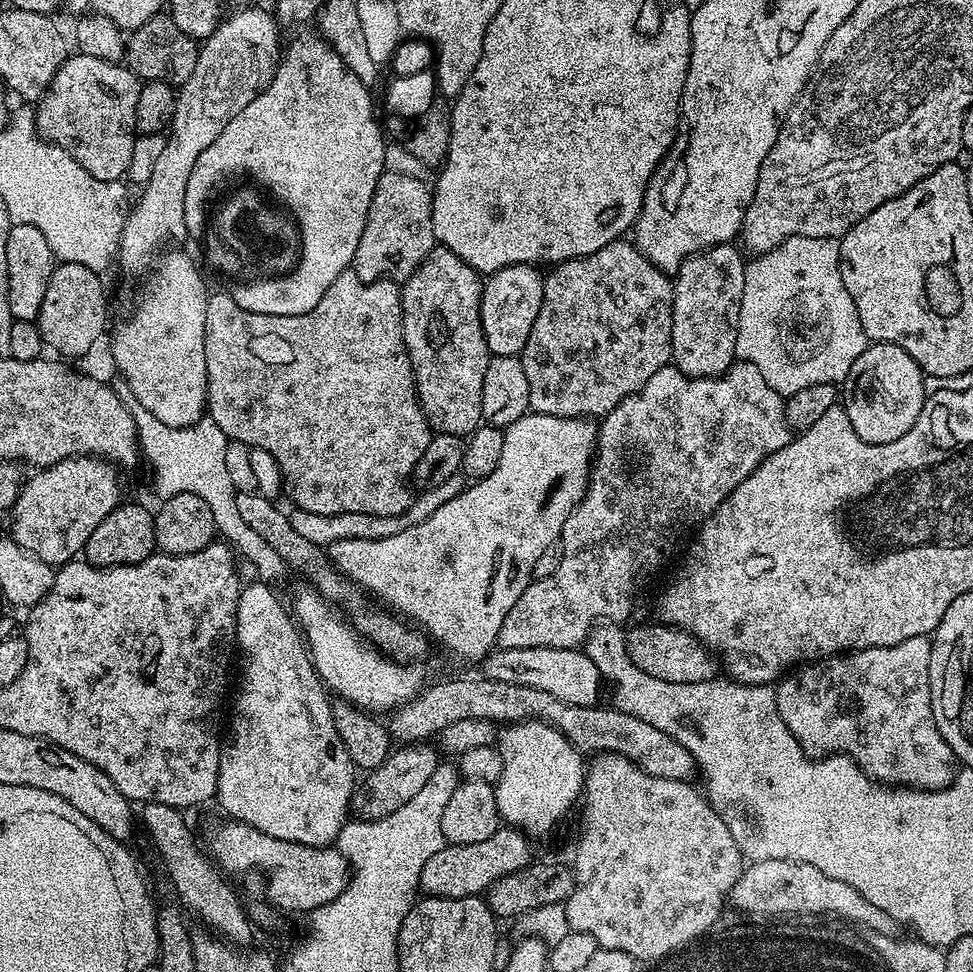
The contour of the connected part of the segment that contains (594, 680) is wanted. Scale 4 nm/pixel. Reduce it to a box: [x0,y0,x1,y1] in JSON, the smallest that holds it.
[483,648,602,708]

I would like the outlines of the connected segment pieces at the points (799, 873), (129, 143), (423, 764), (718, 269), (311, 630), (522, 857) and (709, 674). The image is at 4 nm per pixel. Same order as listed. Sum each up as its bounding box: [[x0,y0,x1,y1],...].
[[730,860,894,936],[34,54,142,180],[351,742,442,821],[671,242,746,380],[294,591,422,714],[419,826,534,898],[627,622,717,684]]

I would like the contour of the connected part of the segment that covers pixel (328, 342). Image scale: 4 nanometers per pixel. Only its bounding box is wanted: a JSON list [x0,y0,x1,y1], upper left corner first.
[206,271,434,517]

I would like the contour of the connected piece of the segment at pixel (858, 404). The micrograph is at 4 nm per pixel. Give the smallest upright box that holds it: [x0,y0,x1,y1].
[842,343,926,444]

